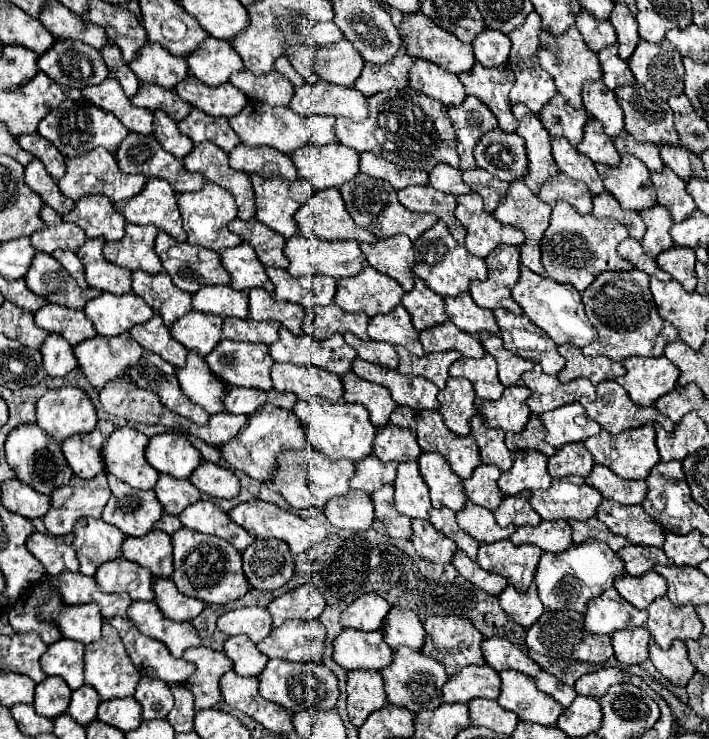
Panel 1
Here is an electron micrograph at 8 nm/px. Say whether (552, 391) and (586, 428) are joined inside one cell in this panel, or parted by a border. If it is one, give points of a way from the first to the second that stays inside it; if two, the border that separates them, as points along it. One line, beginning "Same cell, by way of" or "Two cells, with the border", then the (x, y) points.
Two cells, with the border (539, 416), (547, 411), (580, 402)

